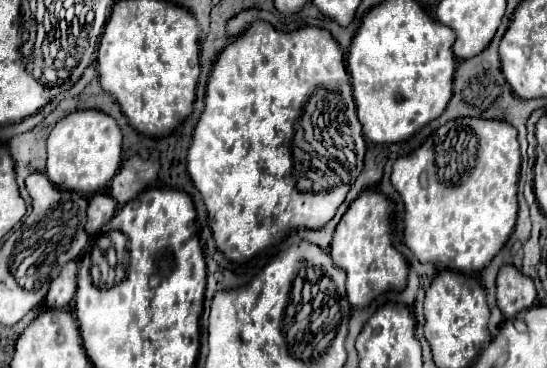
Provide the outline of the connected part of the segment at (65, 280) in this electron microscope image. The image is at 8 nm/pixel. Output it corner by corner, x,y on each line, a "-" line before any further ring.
71,261
61,269
59,277
51,283
51,289
45,297
47,307
51,307
51,309
69,307
69,303
75,295
75,289
77,289
77,265
75,265
75,261

